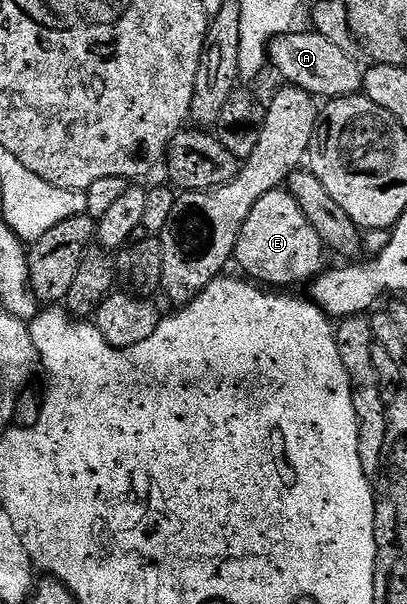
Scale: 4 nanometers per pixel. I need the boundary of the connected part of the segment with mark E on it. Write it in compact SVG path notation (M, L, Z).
M281 188L266 192L262 200L250 208L250 216L246 216L246 224L242 224L242 232L238 236L234 262L245 270L243 273L253 283L268 288L288 288L284 286L311 283L325 269L324 254L324 241L318 232L314 232L310 220L306 220L306 212L302 212L293 194Z

